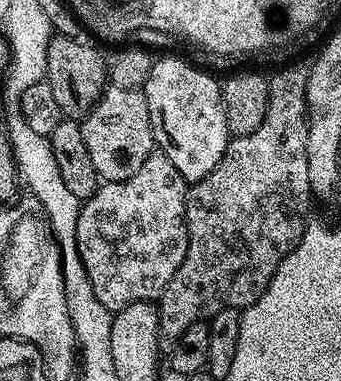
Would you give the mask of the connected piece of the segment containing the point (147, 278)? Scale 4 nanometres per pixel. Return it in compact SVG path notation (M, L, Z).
M158 149L126 181L104 182L89 198L82 200L77 219L77 253L85 265L89 285L97 293L97 301L112 313L125 305L158 300L159 294L173 281L173 273L181 269L189 245L187 236L187 180L177 173L177 165Z

